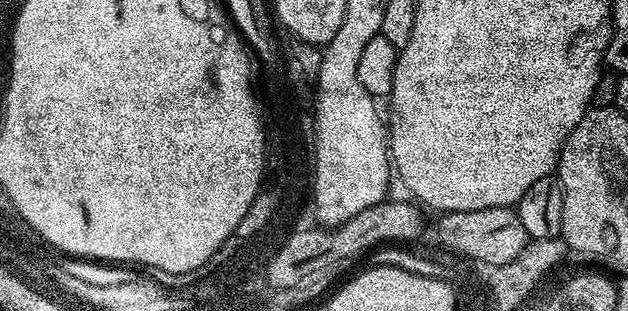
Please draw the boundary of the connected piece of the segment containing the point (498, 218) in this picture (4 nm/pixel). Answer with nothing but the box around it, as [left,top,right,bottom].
[439,206,529,268]

